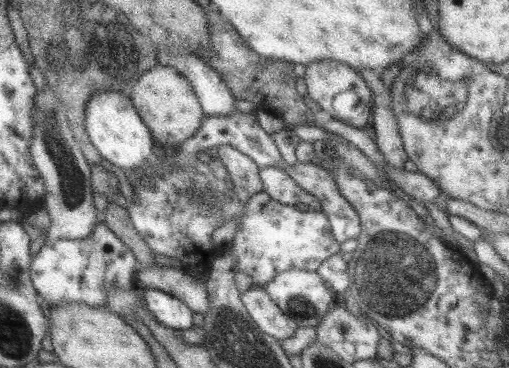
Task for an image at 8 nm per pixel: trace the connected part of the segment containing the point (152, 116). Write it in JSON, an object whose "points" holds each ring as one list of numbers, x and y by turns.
{"points":[[157,64,144,72,133,86,129,98,152,139,160,142,164,150,174,150,191,138,205,119,191,85,170,66]]}

